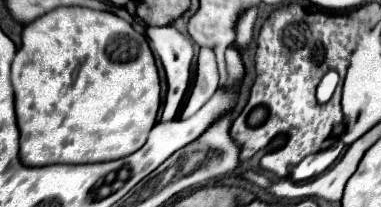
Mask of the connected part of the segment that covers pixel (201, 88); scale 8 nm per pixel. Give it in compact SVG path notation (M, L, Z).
M200 48L198 54L198 68L194 78L194 98L196 98L196 110L212 98L212 94L218 90L218 68L216 58L210 48Z

